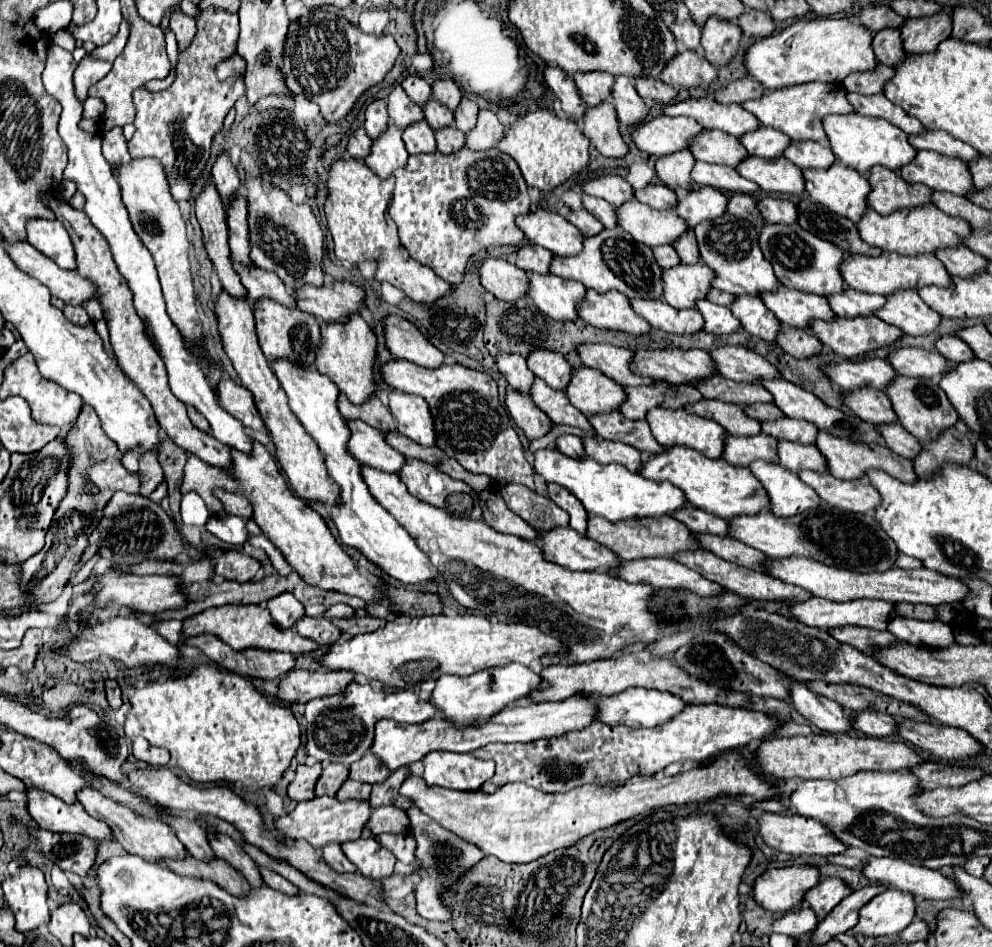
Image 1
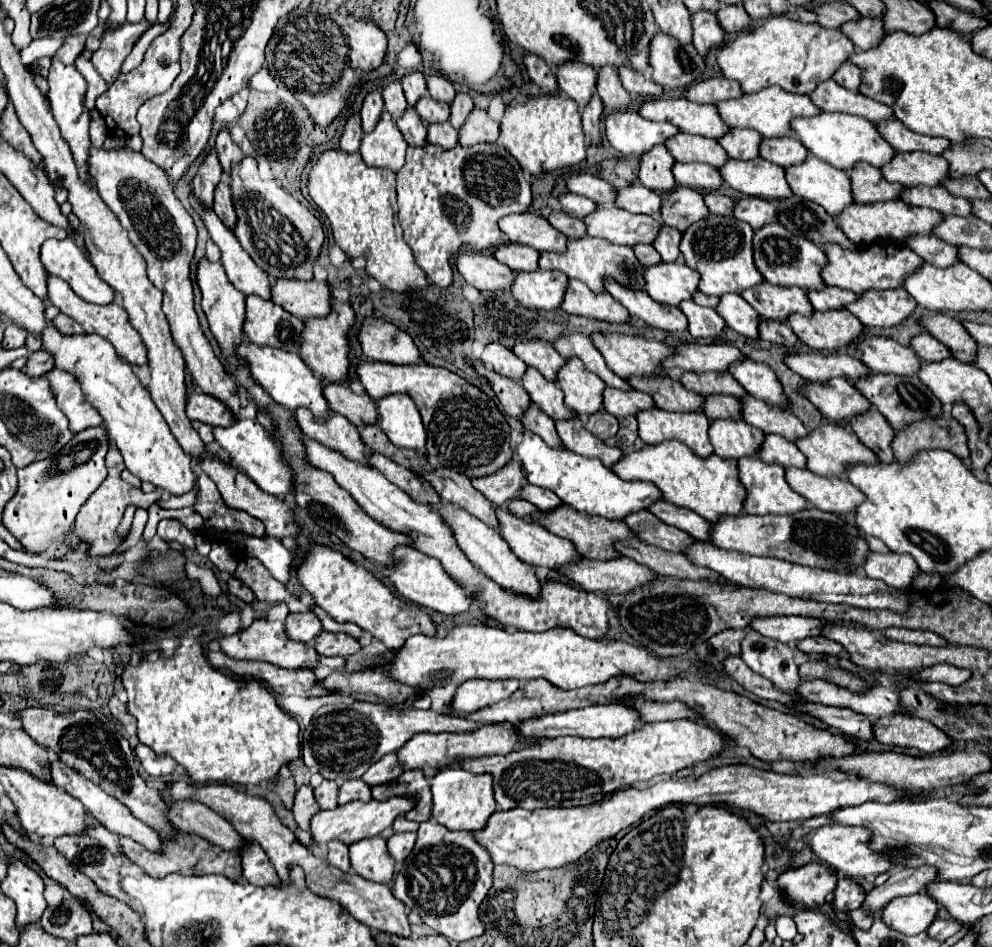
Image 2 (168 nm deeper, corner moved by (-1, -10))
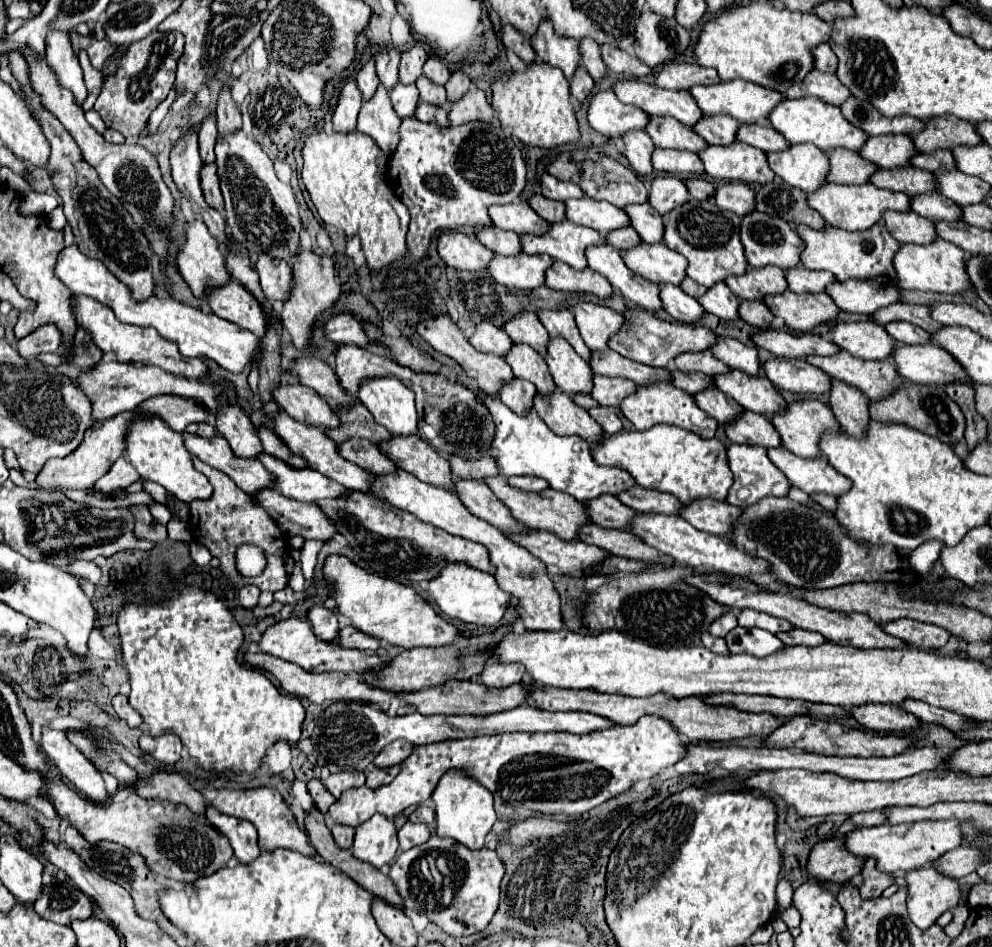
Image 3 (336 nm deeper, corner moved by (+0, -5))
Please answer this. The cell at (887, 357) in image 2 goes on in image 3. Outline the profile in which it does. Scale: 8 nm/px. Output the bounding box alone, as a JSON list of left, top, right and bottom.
[831,322,895,360]

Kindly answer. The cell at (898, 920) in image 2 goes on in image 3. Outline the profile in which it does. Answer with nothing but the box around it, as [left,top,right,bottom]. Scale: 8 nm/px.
[905,866,961,928]

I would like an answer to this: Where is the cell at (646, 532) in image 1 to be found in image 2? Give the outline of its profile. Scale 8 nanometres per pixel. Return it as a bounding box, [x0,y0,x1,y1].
[534,505,634,559]

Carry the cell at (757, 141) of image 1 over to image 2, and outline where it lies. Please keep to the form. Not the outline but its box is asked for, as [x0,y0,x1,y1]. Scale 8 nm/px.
[718,129,762,159]

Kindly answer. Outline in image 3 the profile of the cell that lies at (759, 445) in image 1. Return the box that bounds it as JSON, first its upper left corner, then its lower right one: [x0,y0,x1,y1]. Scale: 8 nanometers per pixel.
[693,388,743,426]

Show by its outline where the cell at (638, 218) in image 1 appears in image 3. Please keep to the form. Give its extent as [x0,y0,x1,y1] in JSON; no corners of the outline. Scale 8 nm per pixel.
[565,198,629,234]

